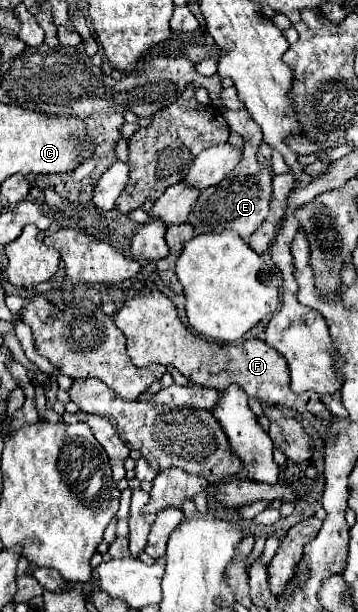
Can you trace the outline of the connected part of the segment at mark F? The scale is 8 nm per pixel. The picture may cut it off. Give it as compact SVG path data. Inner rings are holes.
M147 292L135 296L115 312L113 316L117 328L127 338L127 352L135 366L147 364L171 364L175 366L187 380L199 386L209 386L215 390L225 390L229 384L237 382L249 398L257 398L263 404L281 404L295 412L309 412L319 418L329 418L331 414L321 404L317 394L293 394L289 388L289 364L283 356L273 350L267 342L259 338L249 338L245 342L235 344L217 344L203 340L189 332L173 306L173 302L161 292Z

